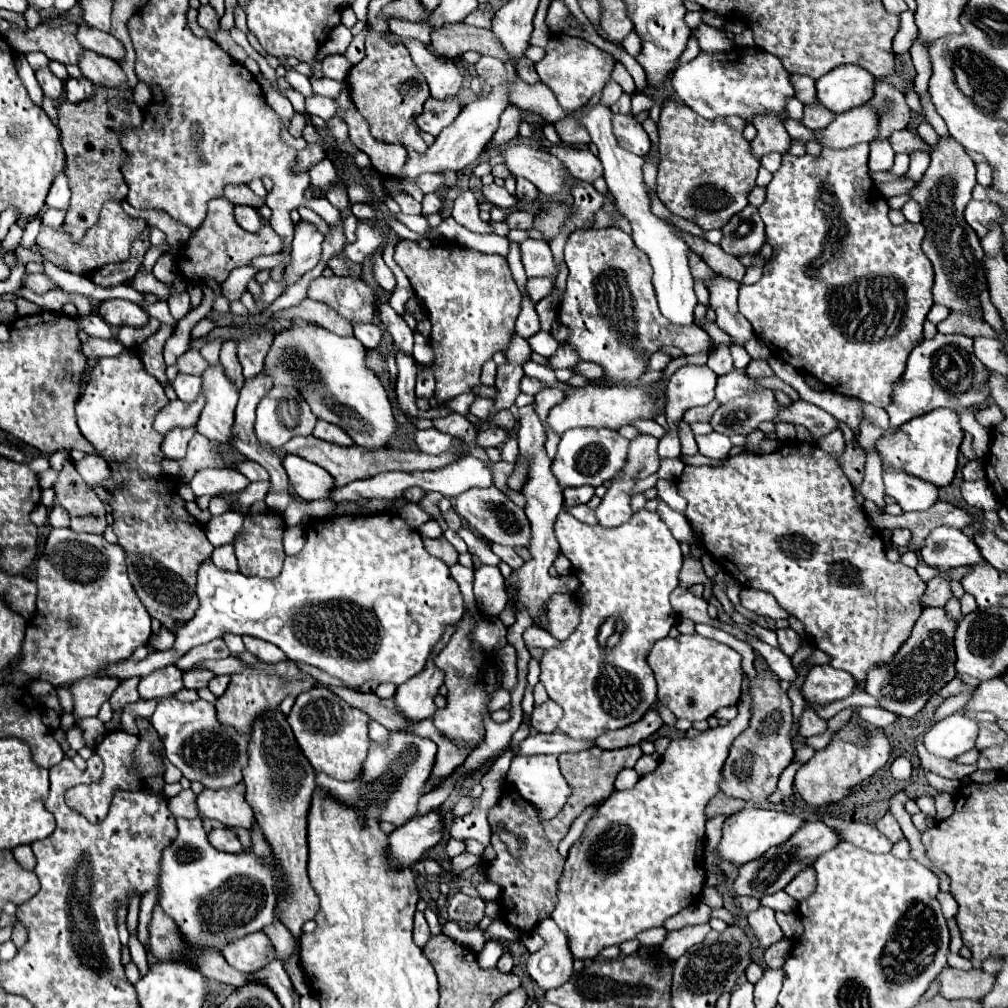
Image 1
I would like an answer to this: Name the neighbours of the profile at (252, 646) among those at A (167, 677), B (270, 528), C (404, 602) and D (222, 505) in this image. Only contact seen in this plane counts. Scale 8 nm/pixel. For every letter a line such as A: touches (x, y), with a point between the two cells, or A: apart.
A: apart
B: apart
C: touches (268, 641)
D: apart

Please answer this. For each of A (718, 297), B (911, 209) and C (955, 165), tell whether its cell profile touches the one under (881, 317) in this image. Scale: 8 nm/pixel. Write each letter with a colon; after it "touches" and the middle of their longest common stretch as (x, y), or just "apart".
A: touches (741, 312)
B: touches (913, 222)
C: touches (929, 261)

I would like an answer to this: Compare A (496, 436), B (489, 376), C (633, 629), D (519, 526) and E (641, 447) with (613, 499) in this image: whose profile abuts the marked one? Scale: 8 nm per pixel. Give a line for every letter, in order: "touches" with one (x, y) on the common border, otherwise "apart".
A: apart
B: apart
C: touches (616, 525)
D: apart
E: touches (629, 474)

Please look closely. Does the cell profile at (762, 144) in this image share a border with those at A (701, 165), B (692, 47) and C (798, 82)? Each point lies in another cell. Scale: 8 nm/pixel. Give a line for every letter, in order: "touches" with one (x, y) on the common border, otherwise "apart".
A: touches (753, 152)
B: apart
C: apart

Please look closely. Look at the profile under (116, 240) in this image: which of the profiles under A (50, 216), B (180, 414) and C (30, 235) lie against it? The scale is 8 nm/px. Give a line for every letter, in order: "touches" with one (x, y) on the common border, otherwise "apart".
A: touches (53, 226)
B: apart
C: touches (37, 234)

